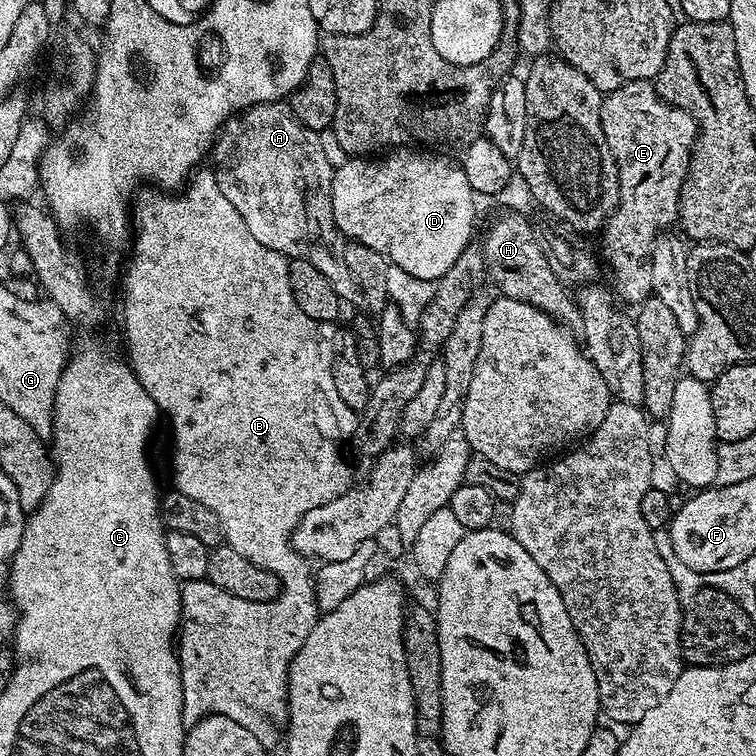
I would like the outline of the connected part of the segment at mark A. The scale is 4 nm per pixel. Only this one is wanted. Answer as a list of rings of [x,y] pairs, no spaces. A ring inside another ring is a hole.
[[[271,100],[265,104],[256,104],[252,108],[245,108],[243,112],[237,112],[235,116],[231,116],[216,134],[210,149],[211,160],[210,168],[216,174],[218,190],[222,190],[222,194],[226,194],[226,202],[230,202],[230,206],[234,206],[234,210],[238,210],[238,214],[242,214],[242,222],[246,222],[246,230],[250,230],[250,234],[254,234],[254,238],[258,238],[258,242],[262,242],[262,246],[270,246],[270,250],[281,252],[283,256],[293,260],[308,260],[310,266],[318,266],[318,270],[322,270],[322,274],[326,274],[326,282],[330,282],[330,286],[334,286],[334,294],[338,294],[341,301],[348,303],[349,300],[350,303],[358,304],[358,306],[364,304],[364,295],[360,292],[358,282],[354,282],[354,274],[350,274],[350,266],[346,266],[346,254],[344,253],[346,237],[341,234],[334,222],[334,210],[332,209],[332,173],[334,166],[324,149],[321,133],[302,126],[302,122],[298,122],[298,118],[292,112],[291,103],[284,100]]]

